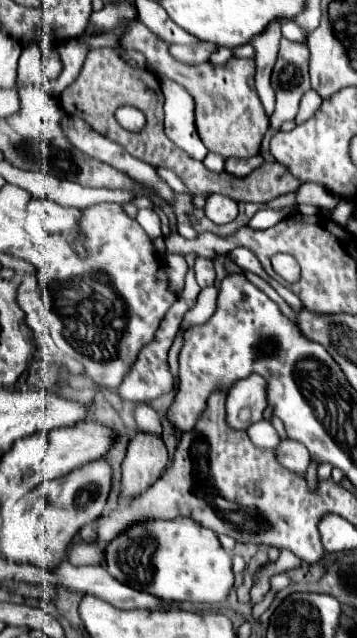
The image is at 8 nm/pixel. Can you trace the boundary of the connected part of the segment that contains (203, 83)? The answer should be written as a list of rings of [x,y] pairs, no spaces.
[[[133,21],[123,35],[123,47],[137,49],[145,55],[149,69],[159,77],[169,77],[175,83],[183,85],[195,101],[195,129],[199,131],[199,139],[203,145],[223,155],[225,159],[249,159],[259,153],[261,139],[269,127],[269,119],[263,113],[263,105],[259,103],[255,91],[255,61],[233,57],[225,65],[185,65],[171,57],[169,43],[153,35],[143,23]]]

